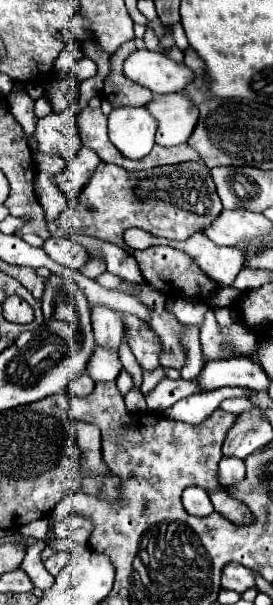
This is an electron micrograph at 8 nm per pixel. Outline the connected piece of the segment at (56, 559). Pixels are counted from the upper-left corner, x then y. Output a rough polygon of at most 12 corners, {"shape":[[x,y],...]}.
{"shape":[[58,551],[44,561],[54,577],[68,565],[68,551]]}

